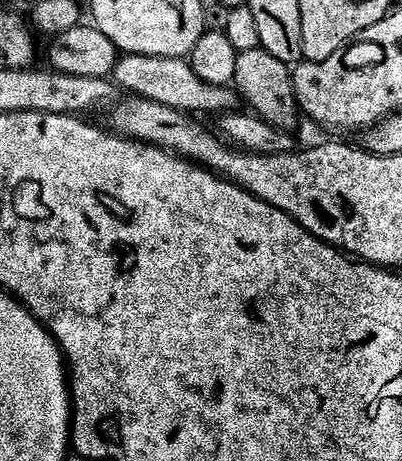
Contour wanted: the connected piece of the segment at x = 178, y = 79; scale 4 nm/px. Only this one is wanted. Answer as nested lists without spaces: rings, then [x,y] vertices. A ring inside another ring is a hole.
[[[127,52],[118,55],[111,79],[118,89],[126,93],[142,96],[151,102],[159,102],[163,106],[171,106],[186,114],[197,112],[217,112],[224,114],[234,107],[235,92],[224,84],[203,82],[195,70],[191,70],[188,59],[179,56],[148,56],[138,52]]]

